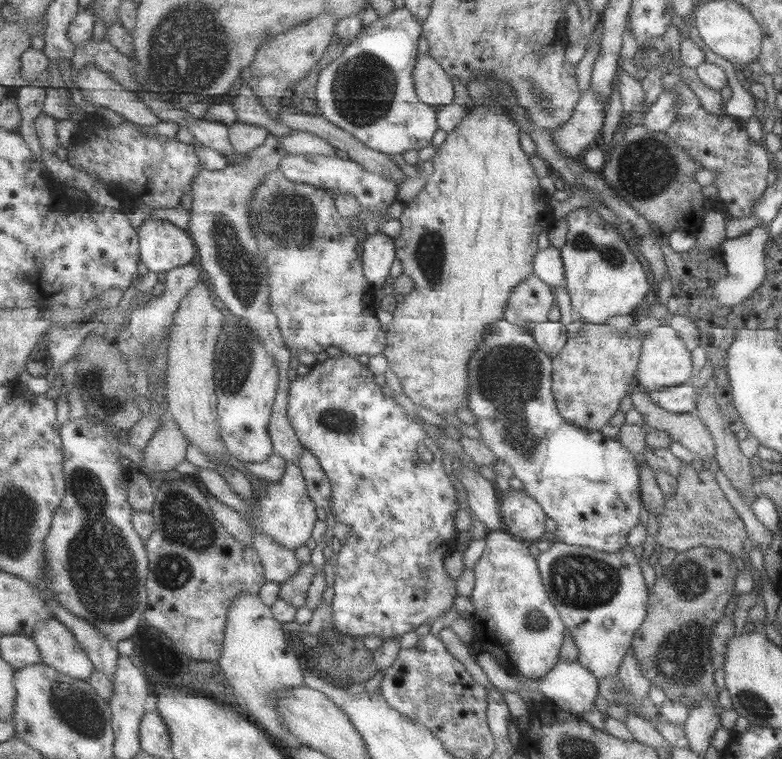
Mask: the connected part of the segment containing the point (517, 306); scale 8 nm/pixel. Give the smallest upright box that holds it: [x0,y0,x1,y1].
[506,274,556,333]

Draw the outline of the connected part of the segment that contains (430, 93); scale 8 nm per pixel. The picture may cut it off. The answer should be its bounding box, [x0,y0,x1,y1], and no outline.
[415,52,456,107]

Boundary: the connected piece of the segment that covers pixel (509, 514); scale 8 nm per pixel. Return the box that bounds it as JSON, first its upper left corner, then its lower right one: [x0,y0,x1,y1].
[501,488,549,543]

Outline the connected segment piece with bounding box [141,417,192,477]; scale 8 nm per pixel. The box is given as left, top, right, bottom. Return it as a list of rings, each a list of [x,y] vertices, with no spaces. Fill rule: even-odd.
[[[172,417],[165,418],[154,435],[155,438],[144,450],[145,464],[141,468],[150,477],[158,472],[170,472],[186,462],[188,446],[192,444],[180,423]]]

